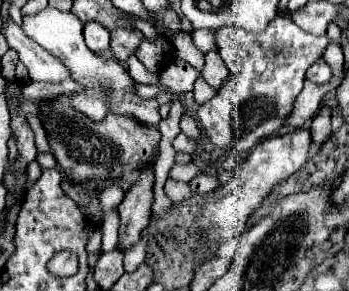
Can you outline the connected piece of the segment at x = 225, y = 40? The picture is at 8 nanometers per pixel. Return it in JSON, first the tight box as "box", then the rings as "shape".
{"box":[197,16,329,154],"shape":[[[277,16],[267,26],[267,30],[261,34],[247,34],[241,28],[223,26],[223,28],[215,30],[215,40],[217,40],[217,50],[229,68],[229,76],[227,76],[225,84],[221,86],[221,90],[217,92],[217,96],[199,108],[197,116],[199,116],[199,124],[205,132],[205,136],[213,144],[217,144],[221,148],[231,148],[231,150],[243,154],[281,128],[281,120],[285,118],[285,114],[289,112],[289,108],[295,102],[295,96],[303,88],[305,70],[325,52],[329,38],[325,34],[313,36],[313,34],[305,32],[303,28],[299,28],[291,18]]]}

